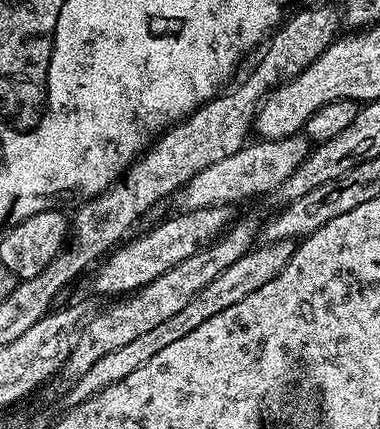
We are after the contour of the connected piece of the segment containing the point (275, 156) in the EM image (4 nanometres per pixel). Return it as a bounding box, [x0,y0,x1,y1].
[178,135,310,210]

